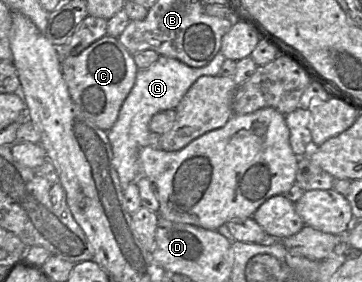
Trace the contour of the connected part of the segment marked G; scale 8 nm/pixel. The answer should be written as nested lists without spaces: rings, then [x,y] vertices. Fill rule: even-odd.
[[[219,51],[207,65],[190,67],[177,59],[160,55],[149,67],[138,70],[135,83],[120,108],[116,122],[107,131],[122,192],[130,183],[143,176],[140,174],[139,152],[143,147],[150,145],[151,118],[161,111],[175,109],[199,77],[219,75],[225,59],[223,53]]]

